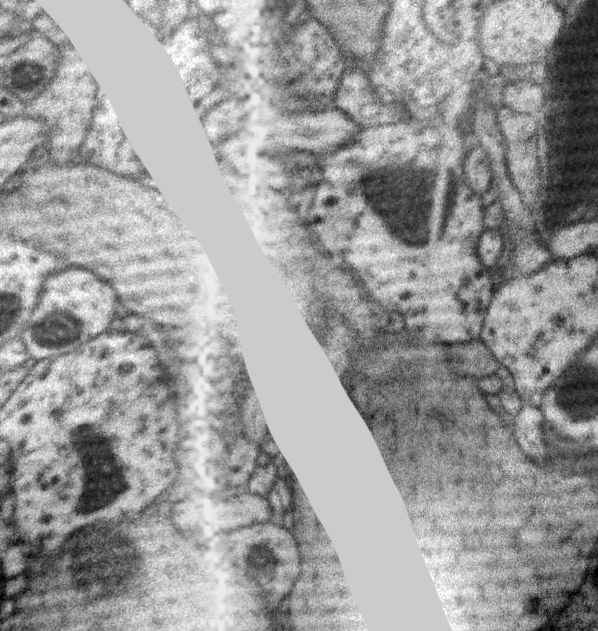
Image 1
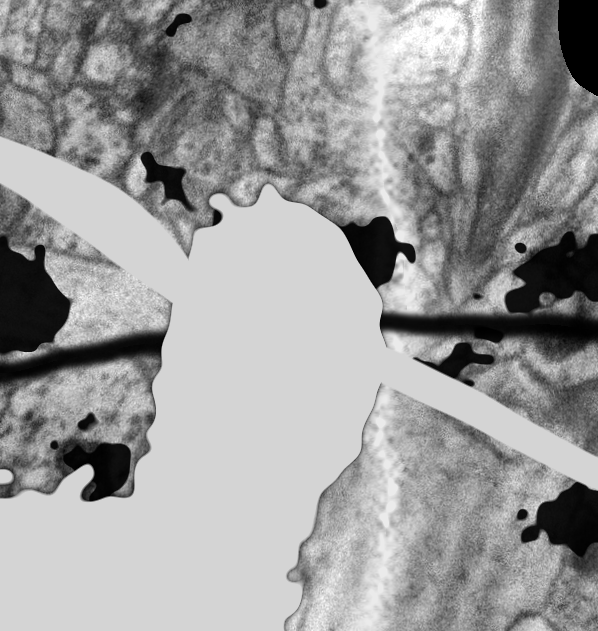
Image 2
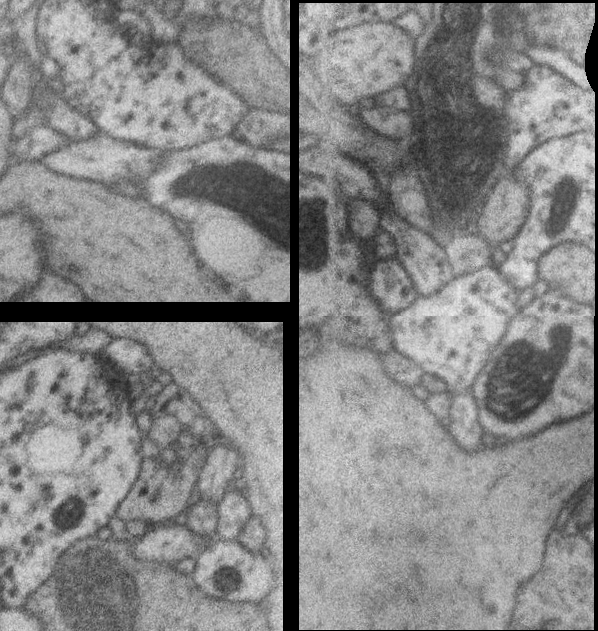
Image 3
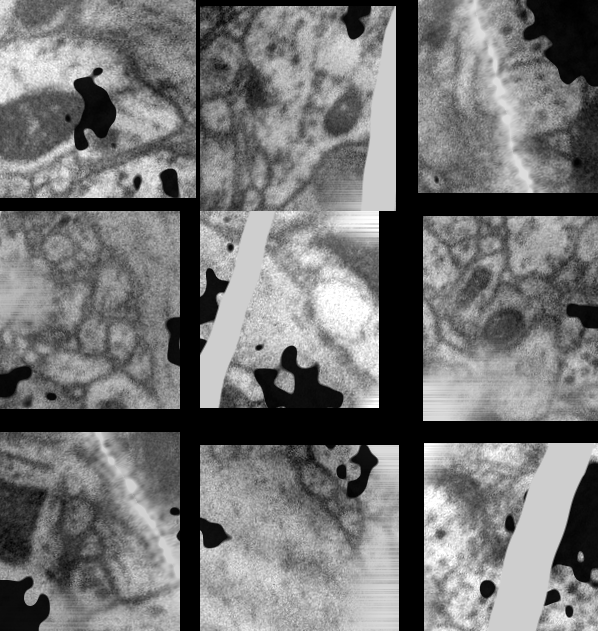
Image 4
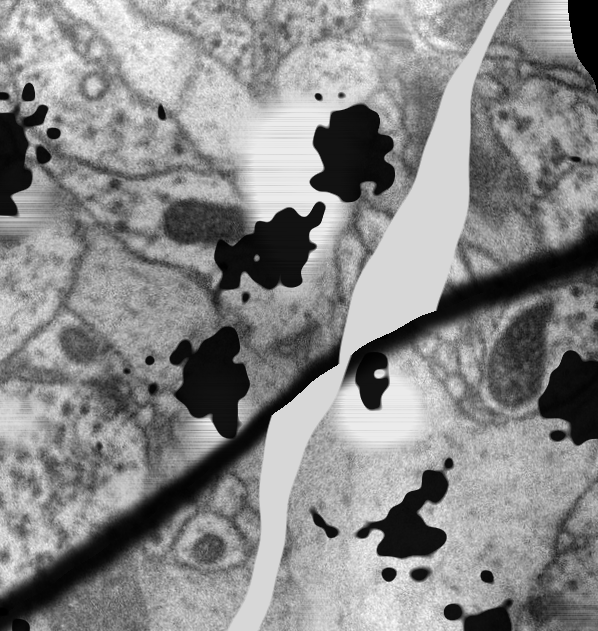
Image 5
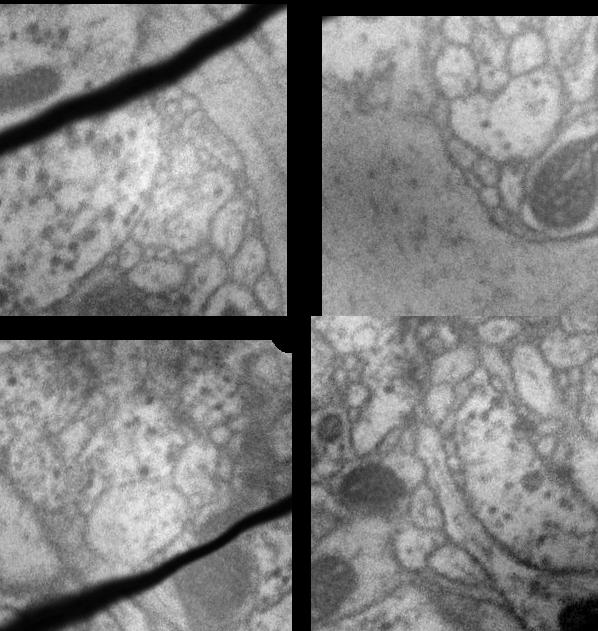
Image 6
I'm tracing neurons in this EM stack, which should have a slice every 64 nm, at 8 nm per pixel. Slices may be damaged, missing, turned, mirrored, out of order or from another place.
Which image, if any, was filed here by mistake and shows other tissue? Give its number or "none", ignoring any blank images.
none

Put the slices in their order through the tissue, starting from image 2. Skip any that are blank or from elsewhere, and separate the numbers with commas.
2, 1, 4, 3, 6, 5

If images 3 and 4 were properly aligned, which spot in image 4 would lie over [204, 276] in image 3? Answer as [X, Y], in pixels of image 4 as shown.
[313, 332]

